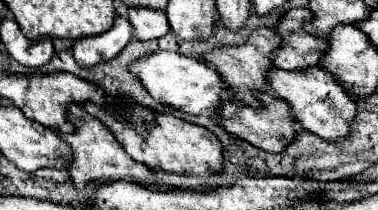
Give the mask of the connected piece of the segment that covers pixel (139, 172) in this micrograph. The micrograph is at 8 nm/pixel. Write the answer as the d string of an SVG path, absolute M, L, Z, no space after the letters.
M68 105L68 113L72 123L76 125L76 133L74 135L62 135L62 139L72 147L74 151L74 163L68 169L70 179L74 181L76 189L82 191L86 187L88 181L96 181L96 179L104 179L104 181L112 181L112 179L132 179L136 183L146 183L150 185L150 177L152 177L152 169L146 167L140 161L134 161L126 149L118 143L118 139L114 137L114 133L100 123L98 117L86 113L80 105Z

